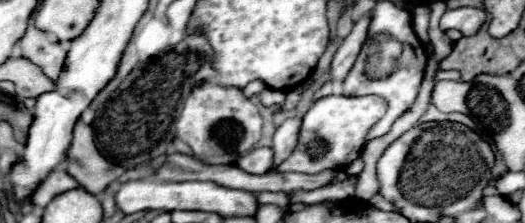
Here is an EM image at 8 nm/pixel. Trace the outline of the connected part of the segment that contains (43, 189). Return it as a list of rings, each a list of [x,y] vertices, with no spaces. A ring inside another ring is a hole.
[[[59,165],[57,169],[53,169],[47,179],[35,189],[35,193],[31,195],[31,201],[33,205],[37,207],[47,207],[57,195],[65,193],[65,191],[71,191],[71,189],[79,189],[79,183],[67,175],[65,171],[65,165]]]

